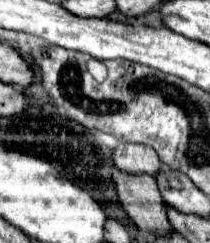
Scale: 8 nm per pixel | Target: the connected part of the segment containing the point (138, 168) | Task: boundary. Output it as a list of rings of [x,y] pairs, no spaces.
[[[120,141],[118,149],[114,151],[114,165],[122,173],[132,173],[132,175],[144,175],[144,173],[156,175],[162,169],[162,163],[154,153],[154,149],[126,141]]]

